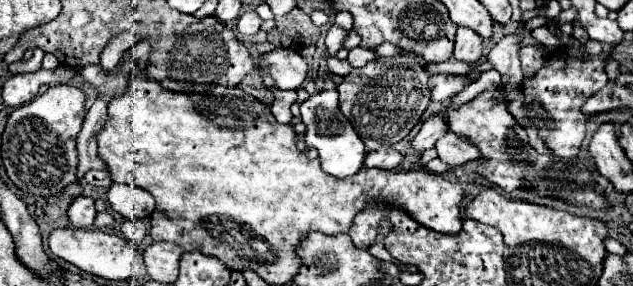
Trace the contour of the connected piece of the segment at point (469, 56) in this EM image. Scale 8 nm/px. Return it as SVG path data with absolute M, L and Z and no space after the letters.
M458 28L454 58L462 62L470 62L470 64L478 62L482 58L482 38L474 30Z

